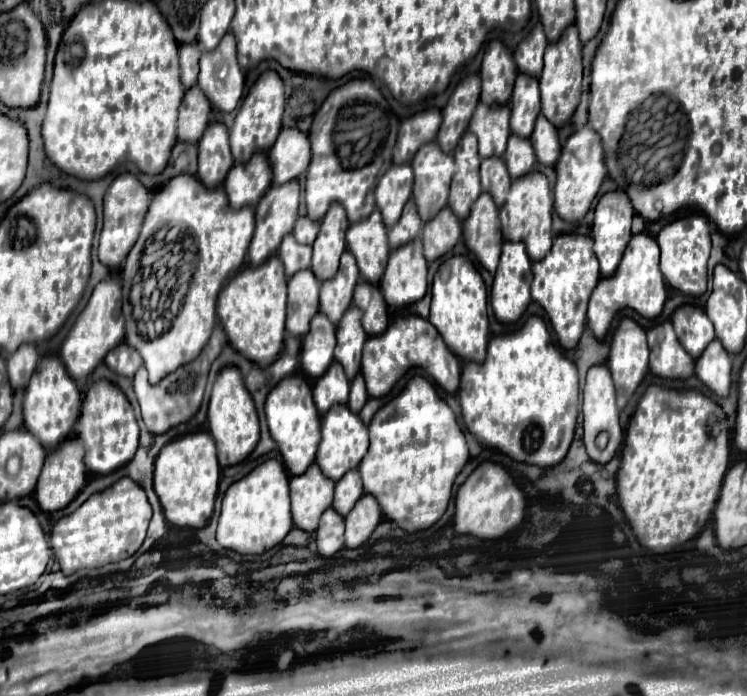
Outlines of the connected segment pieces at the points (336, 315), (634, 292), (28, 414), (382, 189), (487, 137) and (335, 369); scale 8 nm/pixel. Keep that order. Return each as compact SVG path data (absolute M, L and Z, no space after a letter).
M345 251L341 255L341 265L329 281L321 281L319 289L319 311L329 317L337 325L337 321L343 317L345 309L351 305L353 287L359 279L357 263L353 261L353 255Z
M637 233L631 237L617 271L613 275L601 277L597 281L597 285L591 293L591 299L589 299L587 325L595 333L597 339L603 339L605 333L609 331L613 315L621 307L631 307L639 315L643 315L647 319L655 319L661 313L665 299L667 299L667 287L665 287L663 275L659 271L659 245L657 245L655 237L651 237L649 233Z
M43 357L25 389L23 427L29 433L33 433L47 451L51 451L69 435L75 419L79 417L79 407L81 407L79 389L75 381L69 377L63 361L59 357Z
M407 163L391 165L379 179L375 189L375 201L387 227L395 225L397 217L401 217L403 205L411 197L411 185L413 185L413 169Z
M477 105L469 123L469 131L473 131L479 139L481 157L501 157L505 153L507 137L511 133L509 115L511 109L507 105Z
M333 361L329 365L329 369L319 379L315 379L315 383L313 383L315 405L317 405L319 413L323 415L337 401L347 403L347 397L349 397L349 379L343 373L341 365L337 361Z

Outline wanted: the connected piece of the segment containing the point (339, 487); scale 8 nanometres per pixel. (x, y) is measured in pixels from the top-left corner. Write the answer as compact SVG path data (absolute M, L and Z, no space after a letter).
M351 469L349 473L345 473L345 477L341 477L341 481L335 483L333 509L337 509L337 513L341 513L341 515L349 513L349 509L353 509L357 497L361 497L361 493L363 493L361 475L357 469Z

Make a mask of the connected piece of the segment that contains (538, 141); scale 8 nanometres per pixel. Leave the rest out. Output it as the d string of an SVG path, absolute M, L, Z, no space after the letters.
M539 115L537 121L535 121L535 129L533 129L529 139L533 141L533 149L537 153L537 161L543 163L543 165L551 165L553 167L557 163L557 153L561 151L555 125L545 115Z

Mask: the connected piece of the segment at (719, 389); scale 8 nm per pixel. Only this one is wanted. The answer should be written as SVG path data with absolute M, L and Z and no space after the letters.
M713 339L713 341L705 347L705 351L697 357L697 361L695 361L695 375L697 375L713 393L717 393L717 395L721 395L721 397L725 397L725 395L729 393L729 387L731 387L731 355L725 353L721 341Z

